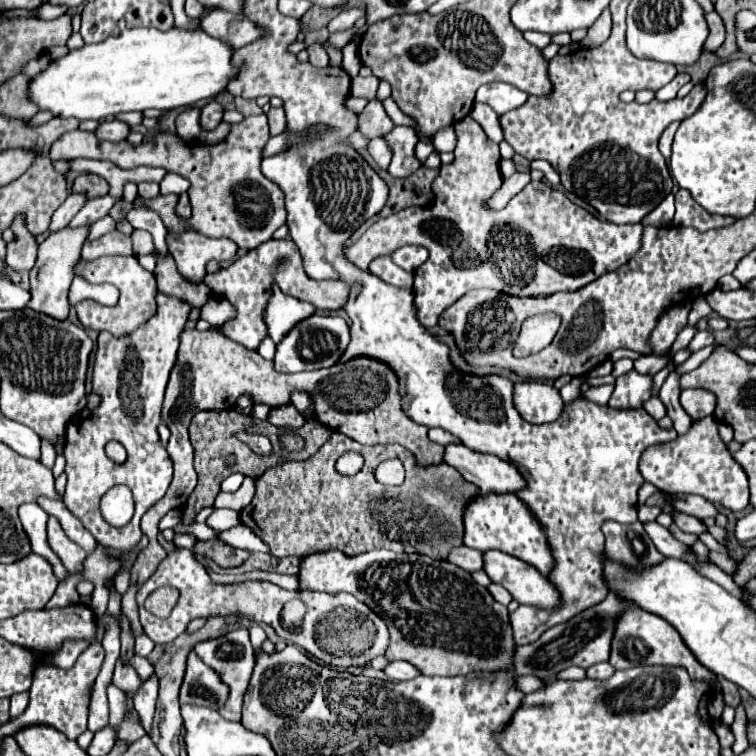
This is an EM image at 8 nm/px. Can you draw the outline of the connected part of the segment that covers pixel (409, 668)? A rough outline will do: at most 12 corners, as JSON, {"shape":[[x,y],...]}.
{"shape":[[389,661],[383,673],[395,681],[419,675],[407,661]]}

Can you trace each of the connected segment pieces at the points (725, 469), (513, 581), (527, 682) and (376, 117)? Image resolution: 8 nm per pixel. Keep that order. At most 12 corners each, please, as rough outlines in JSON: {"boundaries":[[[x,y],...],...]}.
{"boundaries":[[[709,415],[649,447],[639,471],[663,493],[749,505],[745,469]],[[485,551],[485,573],[521,605],[561,607],[533,565]],[[515,677],[515,685],[519,691],[529,693],[535,687],[541,687],[543,681],[537,677]],[[379,99],[367,103],[359,115],[359,131],[385,137],[395,123]]]}

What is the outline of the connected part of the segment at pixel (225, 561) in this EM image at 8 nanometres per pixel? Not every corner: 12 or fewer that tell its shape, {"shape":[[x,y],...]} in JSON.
{"shape":[[197,541],[193,553],[219,567],[237,567],[249,557],[223,541]]}

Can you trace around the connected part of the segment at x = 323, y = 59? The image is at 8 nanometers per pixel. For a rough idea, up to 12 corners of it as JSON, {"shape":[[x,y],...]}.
{"shape":[[323,43],[307,47],[309,63],[315,67],[327,67],[329,55]]}

